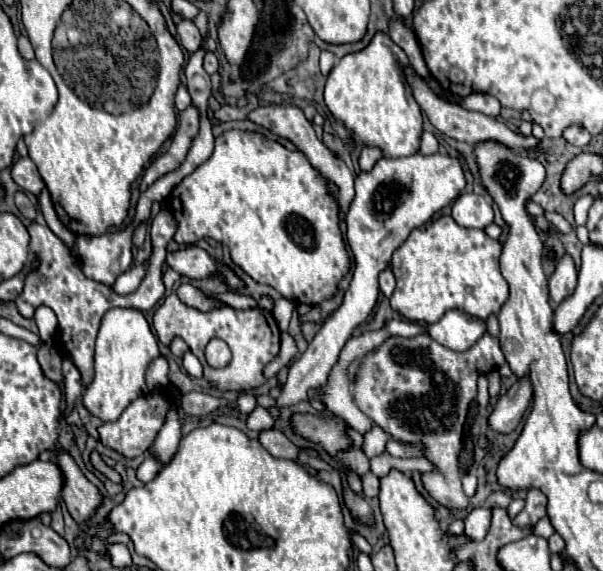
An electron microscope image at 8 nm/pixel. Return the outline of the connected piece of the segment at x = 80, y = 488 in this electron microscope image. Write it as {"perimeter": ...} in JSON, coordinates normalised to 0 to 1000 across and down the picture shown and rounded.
{"perimeter":[[[111,788],[95,792],[91,813],[98,816],[104,830],[104,855],[101,855],[101,872],[111,883],[111,893],[124,907],[124,914],[144,911],[167,883],[167,865],[158,848],[151,848],[121,799]]]}

